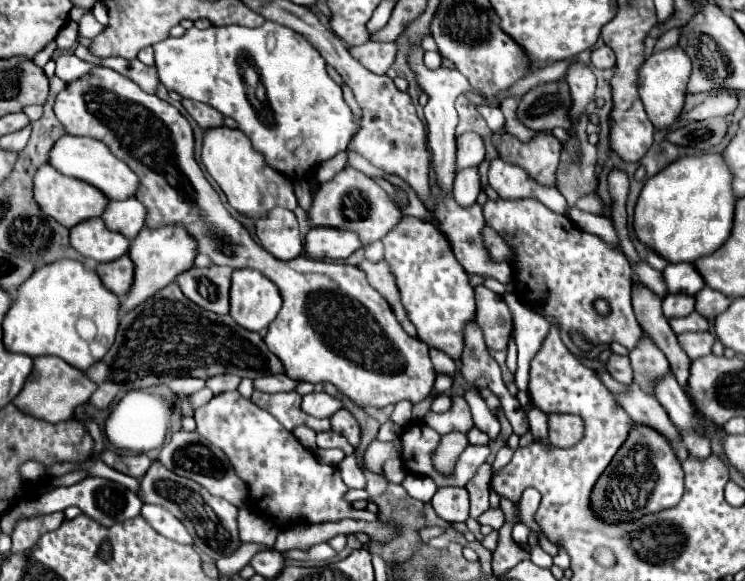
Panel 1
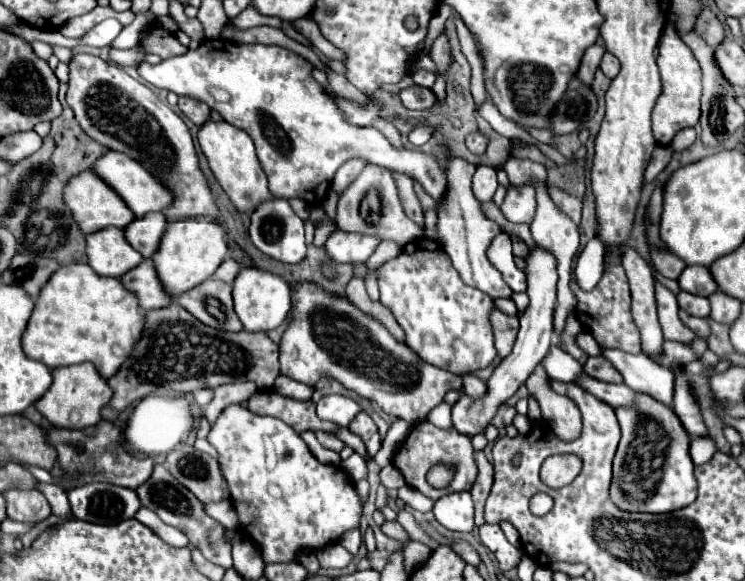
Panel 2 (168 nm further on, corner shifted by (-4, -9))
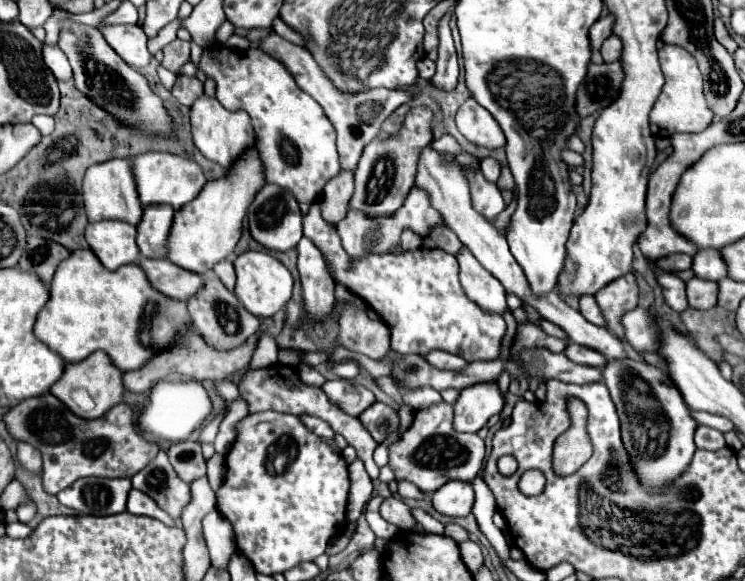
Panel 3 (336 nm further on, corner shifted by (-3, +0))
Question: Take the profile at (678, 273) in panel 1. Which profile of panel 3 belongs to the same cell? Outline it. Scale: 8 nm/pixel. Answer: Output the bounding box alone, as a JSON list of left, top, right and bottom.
[692,248,728,282]

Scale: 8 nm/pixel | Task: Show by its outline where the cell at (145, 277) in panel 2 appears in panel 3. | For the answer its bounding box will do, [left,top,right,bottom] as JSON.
[140,260,204,300]

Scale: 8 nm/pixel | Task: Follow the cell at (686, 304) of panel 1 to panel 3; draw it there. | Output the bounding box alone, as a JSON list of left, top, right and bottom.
[686,278,718,310]

